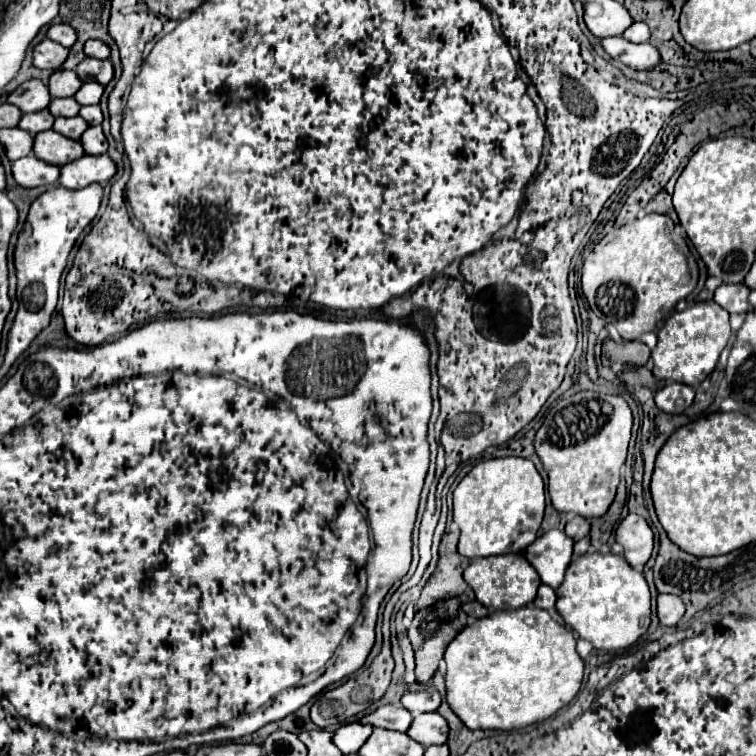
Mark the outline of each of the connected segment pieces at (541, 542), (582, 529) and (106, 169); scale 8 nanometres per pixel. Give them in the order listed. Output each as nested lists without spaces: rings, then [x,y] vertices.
[[[548,530],[526,546],[524,556],[538,572],[542,584],[558,588],[572,560],[572,546],[574,542],[562,530]]]
[[[572,516],[564,528],[564,532],[572,538],[572,540],[580,540],[584,536],[588,536],[590,532],[590,522],[582,516]]]
[[[84,154],[82,158],[64,164],[60,168],[58,184],[68,190],[78,190],[78,188],[86,188],[92,182],[104,184],[114,174],[116,174],[116,164],[108,154],[98,154],[98,156]]]

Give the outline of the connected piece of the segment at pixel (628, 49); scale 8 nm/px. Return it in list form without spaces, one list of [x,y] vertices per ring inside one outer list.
[[[612,36],[606,40],[600,40],[600,44],[610,58],[614,58],[614,60],[618,60],[618,62],[634,68],[634,70],[648,72],[662,62],[658,48],[650,42],[634,44],[634,42],[624,40],[622,36]]]

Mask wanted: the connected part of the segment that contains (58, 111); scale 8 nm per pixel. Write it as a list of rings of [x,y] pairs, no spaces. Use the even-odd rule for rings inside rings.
[[[52,98],[48,106],[52,116],[76,116],[80,110],[80,104],[74,98]]]

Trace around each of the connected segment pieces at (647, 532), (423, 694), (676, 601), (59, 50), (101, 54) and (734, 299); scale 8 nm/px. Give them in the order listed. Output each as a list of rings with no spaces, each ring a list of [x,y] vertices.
[[[628,514],[616,528],[616,542],[624,548],[626,562],[642,572],[654,548],[654,534],[646,520],[638,514]]]
[[[428,688],[428,690],[418,690],[418,692],[406,692],[400,702],[402,706],[408,708],[408,712],[422,714],[422,712],[434,712],[440,706],[442,698],[436,688]]]
[[[658,594],[658,620],[664,626],[674,626],[684,616],[684,602],[674,594]]]
[[[44,38],[40,44],[34,46],[32,62],[36,68],[48,68],[48,70],[58,70],[68,56],[68,50],[60,46],[58,42],[52,42]]]
[[[88,40],[84,44],[84,54],[90,58],[98,58],[98,60],[106,60],[110,56],[110,48],[102,42],[102,40]]]
[[[722,284],[714,292],[714,302],[724,310],[732,312],[748,312],[748,288],[744,284]]]

